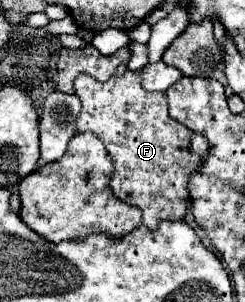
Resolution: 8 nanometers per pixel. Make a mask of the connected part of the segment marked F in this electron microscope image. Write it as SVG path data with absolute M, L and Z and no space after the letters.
M126 71L122 77L112 77L106 83L100 83L88 75L82 75L82 77L76 77L74 89L82 101L78 131L96 133L96 137L104 143L106 151L114 159L116 171L110 181L112 193L120 201L128 205L136 205L142 211L142 223L148 229L156 229L158 223L164 219L184 219L190 205L188 181L192 177L192 171L198 171L202 167L202 161L208 155L208 141L204 141L204 137L198 135L196 131L188 131L184 125L174 121L168 115L166 95L144 91L140 87L136 71Z

